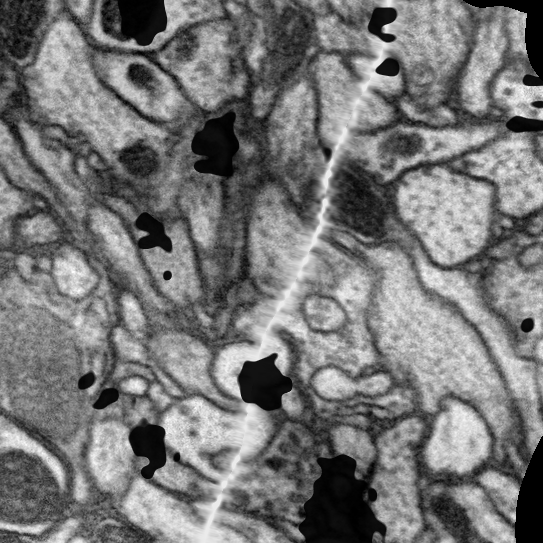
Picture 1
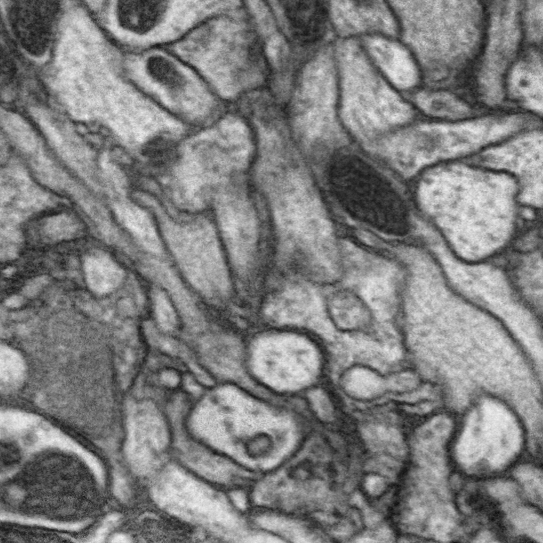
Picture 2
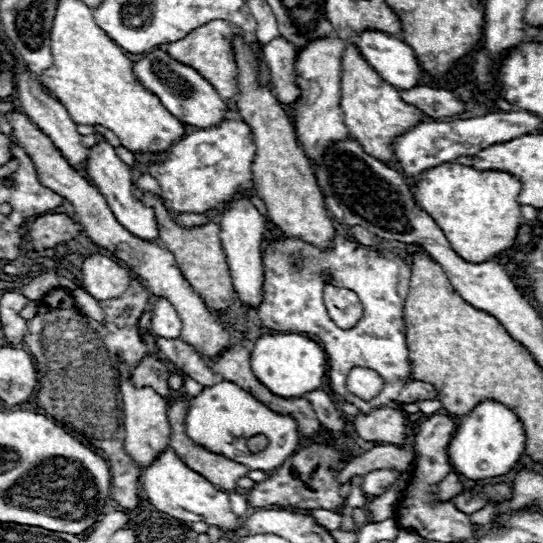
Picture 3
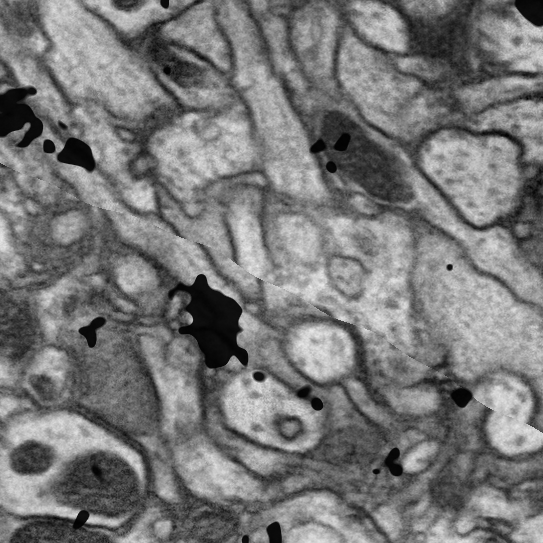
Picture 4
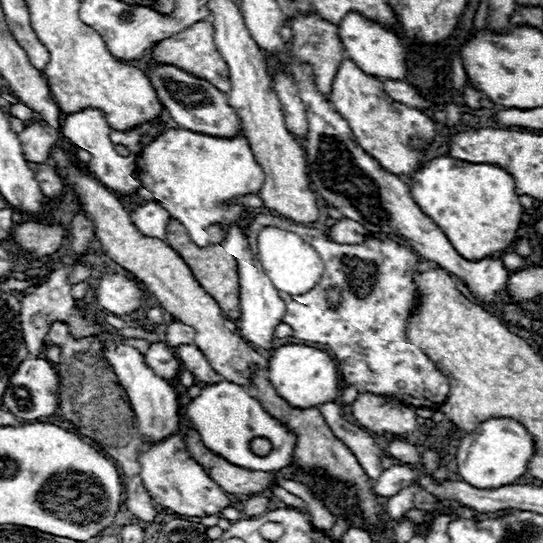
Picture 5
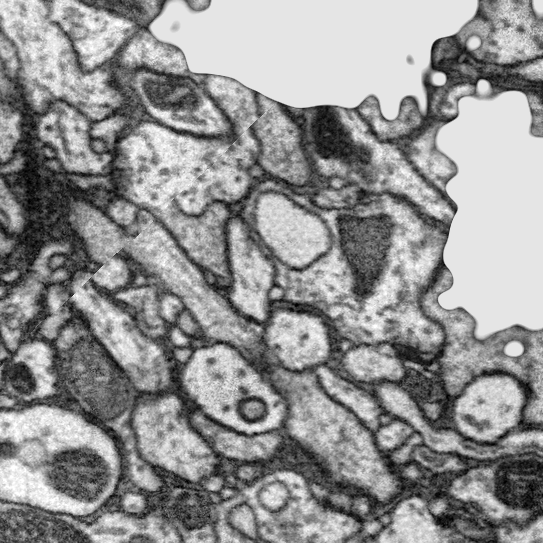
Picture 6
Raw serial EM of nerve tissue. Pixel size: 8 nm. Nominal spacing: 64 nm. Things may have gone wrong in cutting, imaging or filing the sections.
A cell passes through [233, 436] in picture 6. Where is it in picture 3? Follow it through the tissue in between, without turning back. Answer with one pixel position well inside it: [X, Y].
[221, 471]

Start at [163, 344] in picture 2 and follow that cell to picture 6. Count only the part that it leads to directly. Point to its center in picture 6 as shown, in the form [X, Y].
[186, 322]

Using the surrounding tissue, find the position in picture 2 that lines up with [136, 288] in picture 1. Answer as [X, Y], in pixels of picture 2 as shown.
[164, 280]

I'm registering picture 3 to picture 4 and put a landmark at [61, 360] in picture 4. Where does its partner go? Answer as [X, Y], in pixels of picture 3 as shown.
[30, 364]

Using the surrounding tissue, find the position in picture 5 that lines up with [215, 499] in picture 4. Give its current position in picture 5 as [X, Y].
[185, 514]

